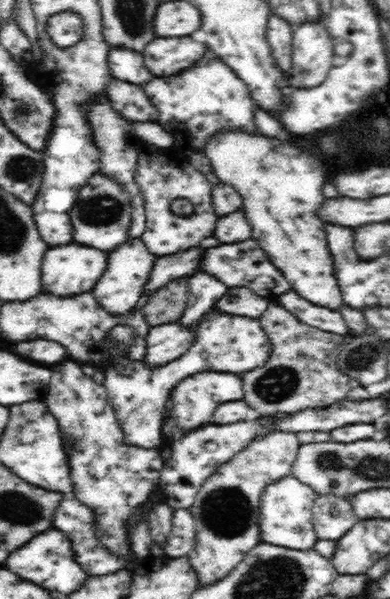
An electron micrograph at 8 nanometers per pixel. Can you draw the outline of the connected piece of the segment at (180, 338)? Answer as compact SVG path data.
M205 315L204 317L202 317L202 319L200 319L200 323L196 323L196 325L192 325L192 327L181 325L181 323L178 323L177 321L174 323L166 323L156 327L151 327L144 339L146 349L145 356L142 360L145 361L145 365L147 365L148 367L160 367L166 365L166 363L170 363L170 361L174 361L174 359L178 359L178 357L180 357L181 355L184 355L184 352L186 352L187 349L192 345L192 343L194 343L197 334L197 327L202 325L204 318Z

